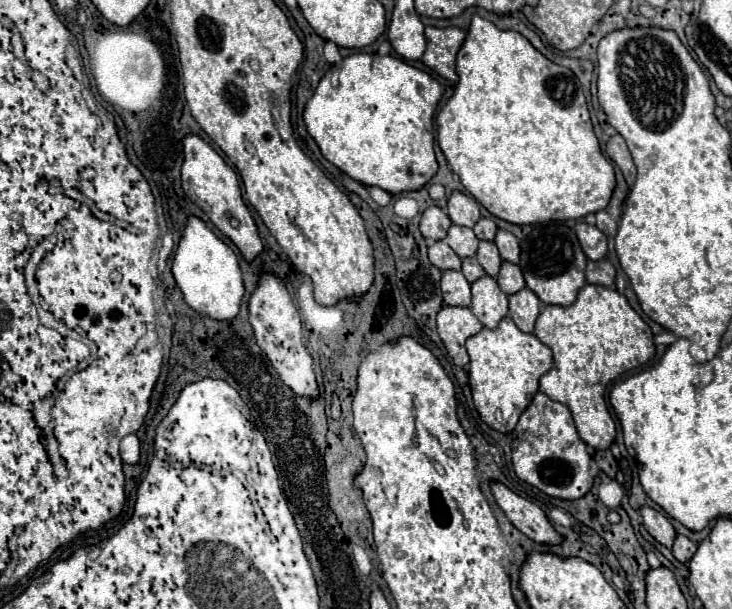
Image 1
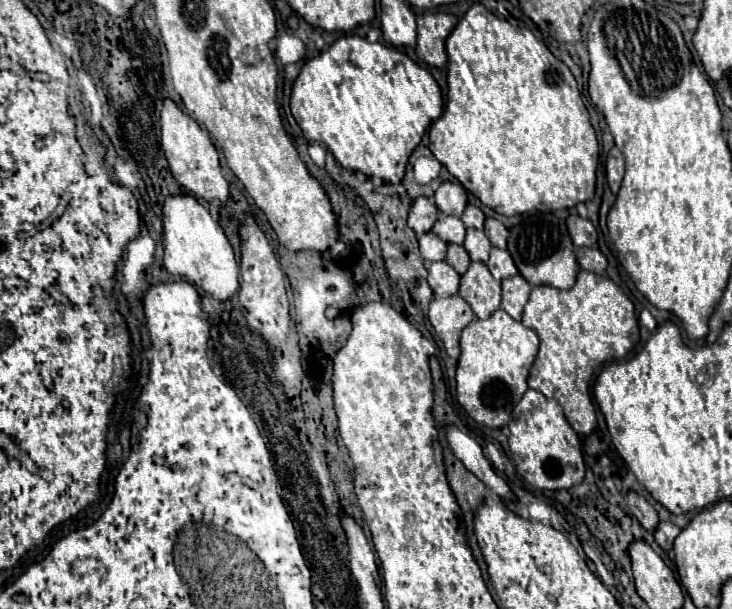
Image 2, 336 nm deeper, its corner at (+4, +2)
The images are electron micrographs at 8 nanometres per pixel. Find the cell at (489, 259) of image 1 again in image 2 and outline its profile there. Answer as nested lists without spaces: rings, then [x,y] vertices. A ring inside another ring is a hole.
[[[467,229],[463,247],[467,249],[471,261],[487,263],[489,251],[491,251],[491,243],[489,243],[489,239],[487,239],[487,235],[483,231],[479,231],[479,229]]]

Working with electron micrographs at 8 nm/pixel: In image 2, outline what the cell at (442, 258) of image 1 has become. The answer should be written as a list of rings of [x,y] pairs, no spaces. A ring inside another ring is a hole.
[[[425,233],[419,237],[419,249],[421,255],[429,261],[443,261],[447,253],[447,243],[443,243],[435,233]]]

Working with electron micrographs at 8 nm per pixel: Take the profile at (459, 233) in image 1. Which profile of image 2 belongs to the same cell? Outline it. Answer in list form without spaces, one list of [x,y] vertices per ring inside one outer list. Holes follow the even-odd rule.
[[[439,213],[437,221],[433,225],[433,233],[439,235],[439,239],[443,239],[445,243],[461,245],[463,239],[465,239],[465,225],[463,225],[463,221],[459,217]]]

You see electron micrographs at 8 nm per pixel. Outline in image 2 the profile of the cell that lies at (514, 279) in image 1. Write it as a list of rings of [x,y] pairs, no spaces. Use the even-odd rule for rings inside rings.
[[[497,247],[491,249],[491,257],[487,261],[487,269],[491,271],[491,275],[497,281],[503,281],[503,279],[513,277],[513,275],[519,273],[515,263],[513,263],[513,259],[511,259],[511,255],[505,249],[497,249]]]

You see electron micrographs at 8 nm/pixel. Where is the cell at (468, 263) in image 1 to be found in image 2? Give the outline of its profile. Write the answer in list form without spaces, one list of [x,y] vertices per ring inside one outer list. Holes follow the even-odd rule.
[[[449,245],[447,247],[447,259],[445,259],[459,275],[463,275],[471,263],[467,251],[463,249],[463,245]]]

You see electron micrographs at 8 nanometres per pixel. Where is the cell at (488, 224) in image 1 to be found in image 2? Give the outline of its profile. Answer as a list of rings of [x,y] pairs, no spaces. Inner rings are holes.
[[[467,205],[463,215],[461,215],[461,221],[465,223],[465,227],[473,227],[473,229],[483,229],[483,223],[485,223],[485,215],[479,207],[475,205]]]

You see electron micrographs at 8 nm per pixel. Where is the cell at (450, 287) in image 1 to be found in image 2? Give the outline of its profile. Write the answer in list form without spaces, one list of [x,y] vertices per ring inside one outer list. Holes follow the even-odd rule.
[[[445,261],[429,267],[429,285],[437,297],[451,297],[459,291],[459,273]]]

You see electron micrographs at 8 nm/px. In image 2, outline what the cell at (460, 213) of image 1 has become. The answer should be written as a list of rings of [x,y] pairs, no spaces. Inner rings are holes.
[[[443,181],[435,191],[435,205],[445,215],[461,215],[467,205],[467,191],[457,181]]]

